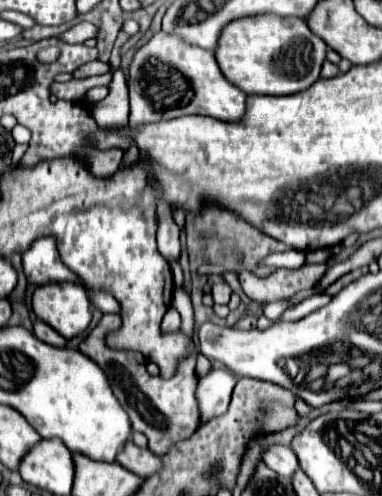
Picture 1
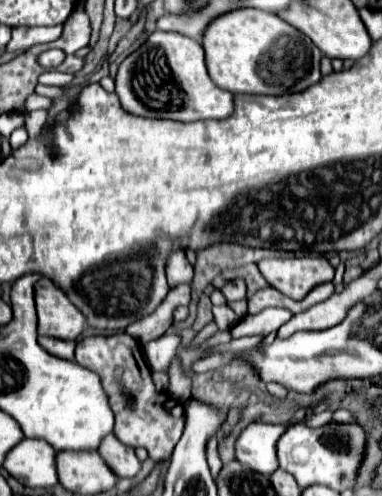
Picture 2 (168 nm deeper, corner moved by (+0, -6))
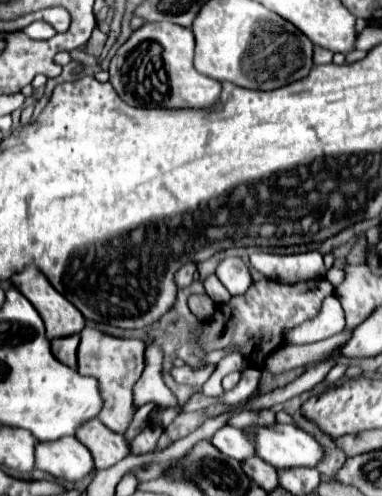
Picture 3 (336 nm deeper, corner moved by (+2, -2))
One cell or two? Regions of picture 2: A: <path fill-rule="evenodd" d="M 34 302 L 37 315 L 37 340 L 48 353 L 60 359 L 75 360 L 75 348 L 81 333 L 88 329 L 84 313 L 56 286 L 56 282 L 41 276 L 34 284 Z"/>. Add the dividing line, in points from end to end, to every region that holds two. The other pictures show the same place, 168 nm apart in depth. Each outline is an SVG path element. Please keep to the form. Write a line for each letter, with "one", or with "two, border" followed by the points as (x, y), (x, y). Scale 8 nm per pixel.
A: two, border (38, 335), (42, 334), (49, 337), (76, 341)

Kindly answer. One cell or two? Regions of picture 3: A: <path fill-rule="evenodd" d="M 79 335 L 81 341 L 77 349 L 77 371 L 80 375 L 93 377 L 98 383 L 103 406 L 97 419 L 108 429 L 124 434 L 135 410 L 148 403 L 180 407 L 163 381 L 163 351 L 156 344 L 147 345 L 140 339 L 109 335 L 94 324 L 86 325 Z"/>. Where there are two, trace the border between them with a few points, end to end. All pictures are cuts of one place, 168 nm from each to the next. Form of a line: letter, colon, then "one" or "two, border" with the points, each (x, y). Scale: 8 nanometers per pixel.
A: two, border (148, 345), (144, 350), (143, 371), (132, 388), (132, 405), (135, 409)

